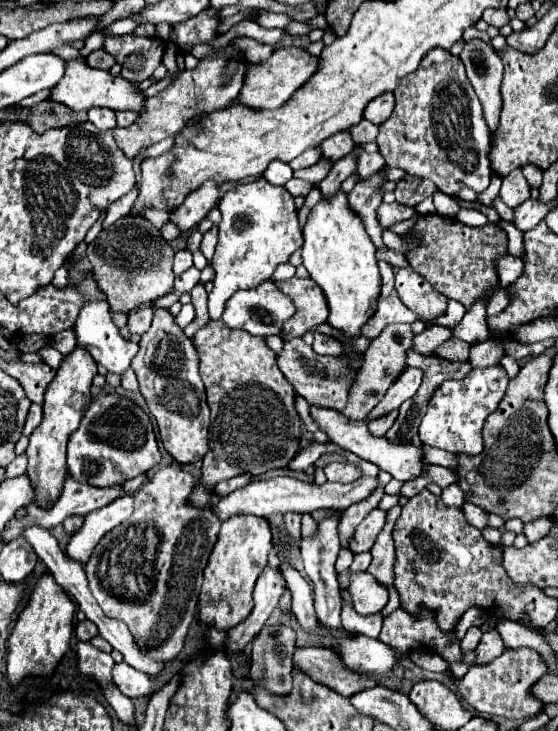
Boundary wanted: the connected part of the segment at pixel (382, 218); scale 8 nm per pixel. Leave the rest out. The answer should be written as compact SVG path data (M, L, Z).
M382 203L378 207L378 223L382 229L390 229L394 223L410 219L414 215L412 207L406 207L402 203Z

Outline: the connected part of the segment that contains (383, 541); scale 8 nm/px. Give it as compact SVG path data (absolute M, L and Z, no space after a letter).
M396 505L388 511L388 521L382 529L382 533L378 535L374 547L370 549L372 553L372 563L368 567L368 573L376 577L376 581L384 587L394 587L394 541L392 541L392 529L394 529L394 523L400 515L402 507Z

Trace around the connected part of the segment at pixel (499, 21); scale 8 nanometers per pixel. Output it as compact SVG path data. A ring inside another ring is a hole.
M486 9L484 15L482 15L482 19L488 25L494 25L494 27L502 27L502 25L506 25L510 21L506 9Z

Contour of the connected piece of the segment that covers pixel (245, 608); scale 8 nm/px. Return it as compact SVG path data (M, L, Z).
M236 515L222 523L218 541L212 549L210 561L204 569L204 585L200 591L200 619L208 625L214 623L218 629L232 629L242 623L252 607L252 591L258 575L268 565L268 553L272 549L272 531L266 517Z

